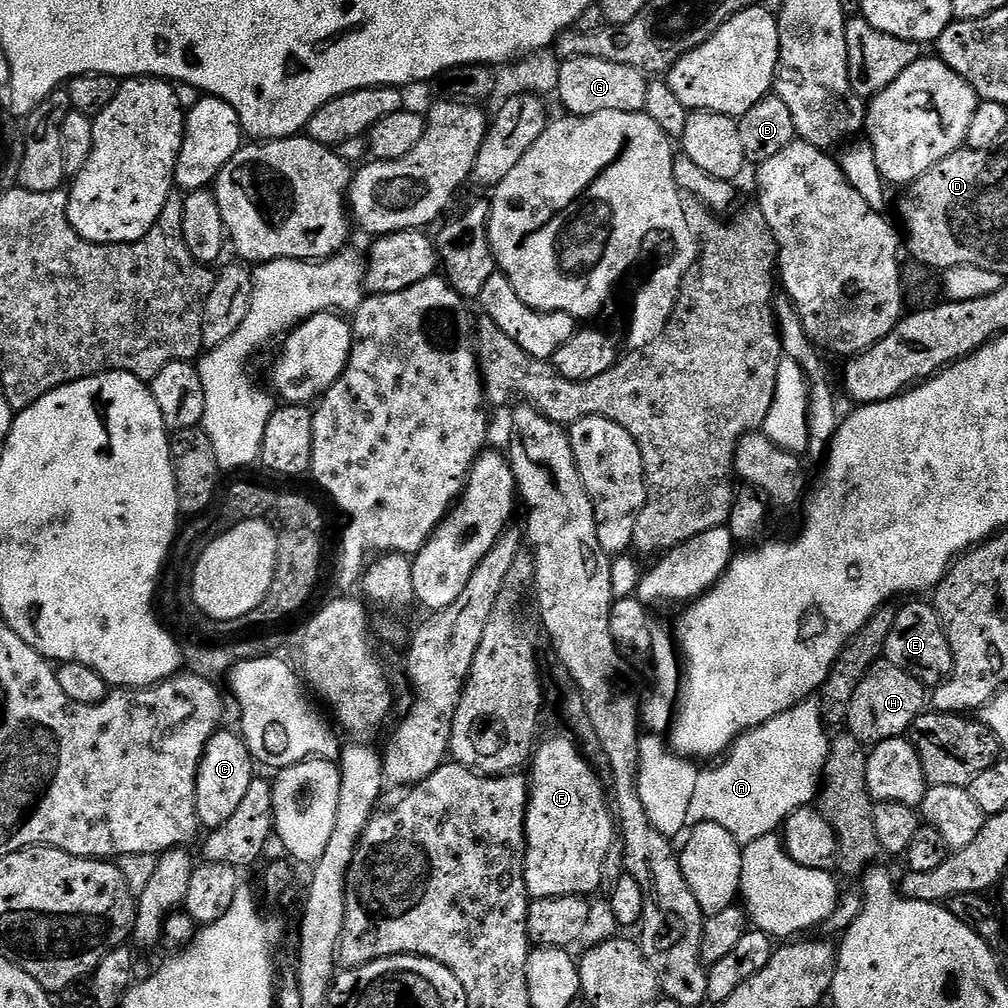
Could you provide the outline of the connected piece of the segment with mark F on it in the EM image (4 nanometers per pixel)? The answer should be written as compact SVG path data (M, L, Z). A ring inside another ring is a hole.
M571 735L552 736L549 740L541 739L535 745L534 751L530 757L530 787L528 789L528 809L526 810L526 854L524 855L524 877L526 878L526 890L532 900L538 898L562 898L563 896L583 896L591 897L599 893L599 883L602 879L602 862L605 861L606 854L609 853L610 846L614 841L614 816L610 811L610 800L606 795L604 797L604 788L600 785L597 769L586 759L578 744Z

